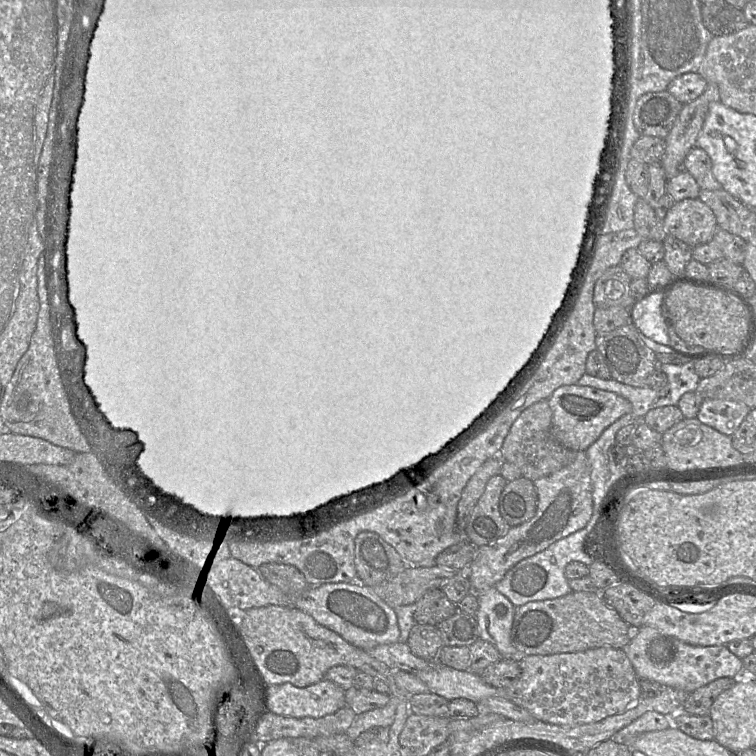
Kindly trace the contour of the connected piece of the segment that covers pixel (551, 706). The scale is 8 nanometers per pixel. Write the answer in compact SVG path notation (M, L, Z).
M599 647L581 652L551 655L521 655L516 660L521 674L514 684L506 687L506 699L526 709L536 720L561 725L578 726L601 721L623 713L640 697L639 678L623 649Z

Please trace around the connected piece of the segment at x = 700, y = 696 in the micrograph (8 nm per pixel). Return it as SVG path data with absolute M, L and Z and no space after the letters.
M720 677L710 683L689 692L682 704L681 711L691 715L709 715L714 700L720 693L731 688L735 681L731 677Z

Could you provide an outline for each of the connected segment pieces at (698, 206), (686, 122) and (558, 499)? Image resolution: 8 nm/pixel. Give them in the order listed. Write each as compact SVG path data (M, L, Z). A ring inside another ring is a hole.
M699 198L675 202L668 210L663 224L667 234L693 248L712 241L719 228L715 214Z
M708 83L698 98L683 104L672 129L664 139L665 152L661 165L667 179L683 170L683 161L697 144L697 138L702 130L709 106L717 101L720 101L717 84Z
M576 452L576 458L572 463L533 483L538 494L534 517L521 525L510 527L506 535L495 542L476 548L476 555L466 569L473 593L480 593L495 586L518 562L581 530L589 521L593 501L590 464L586 452Z

